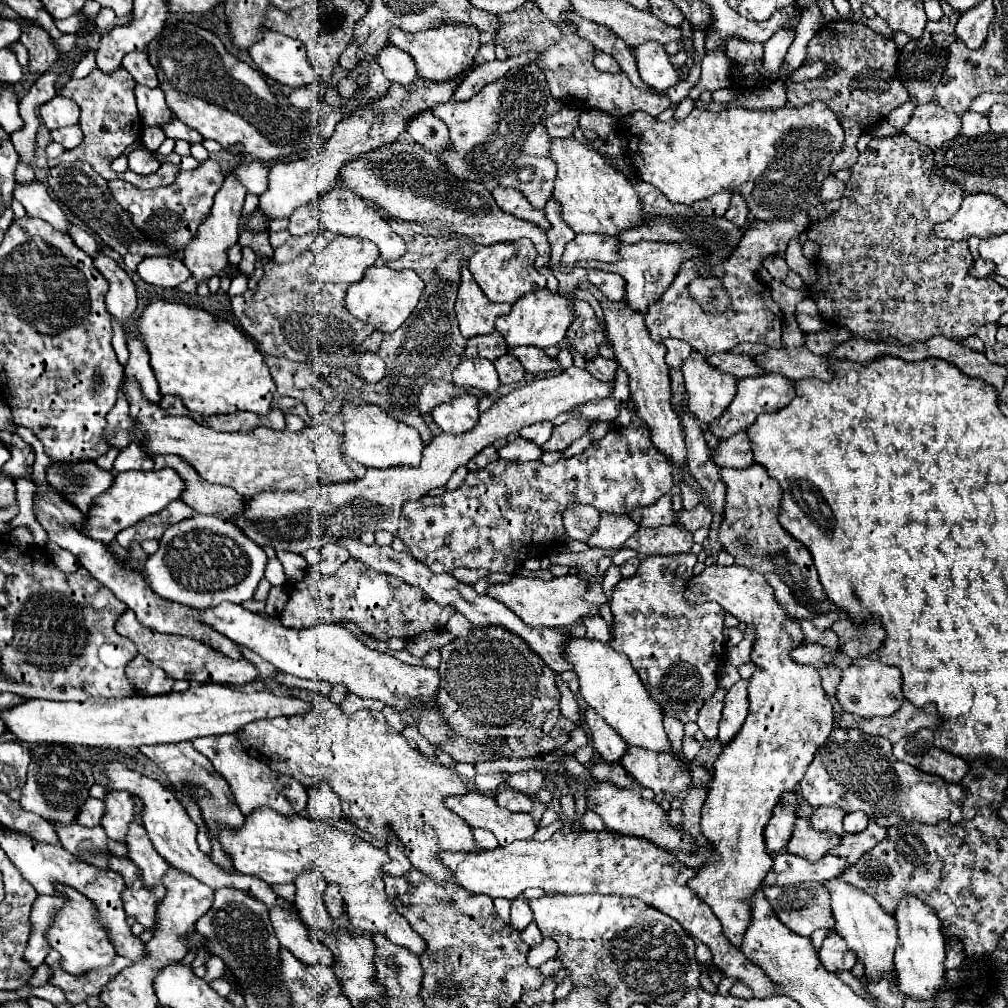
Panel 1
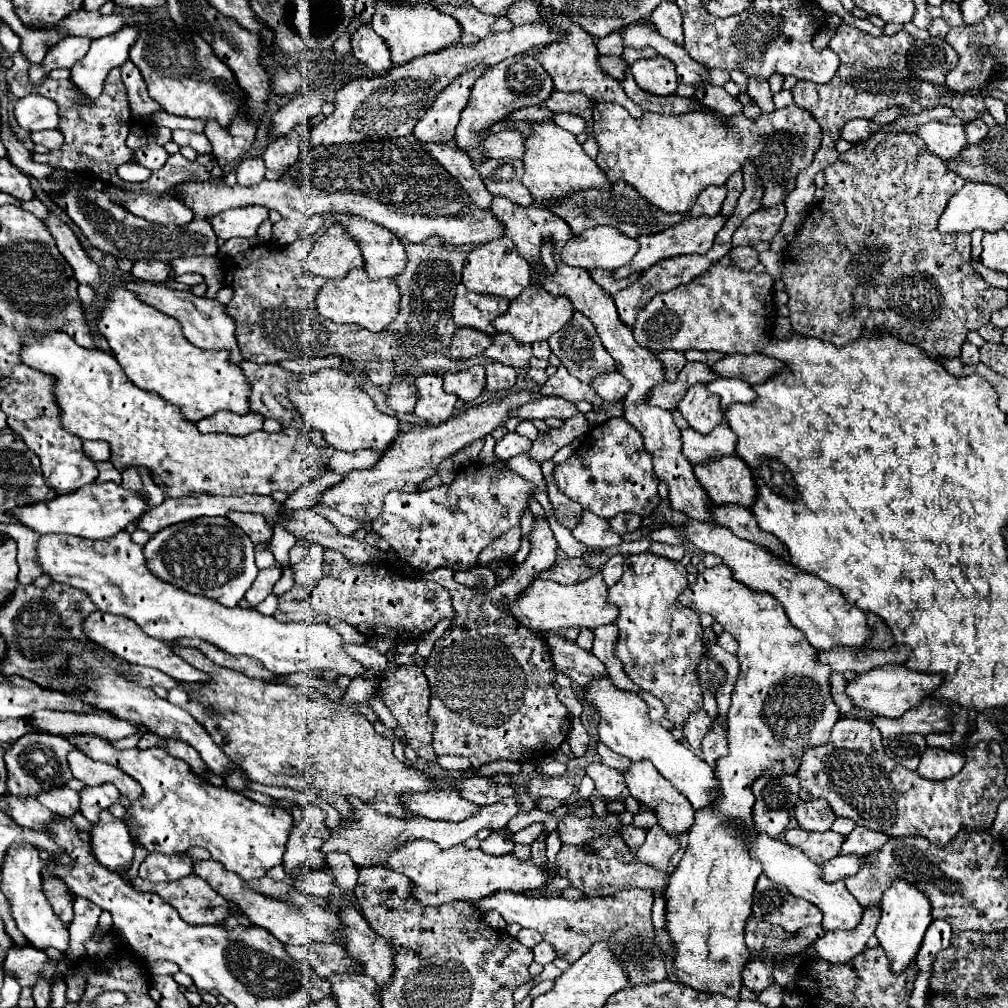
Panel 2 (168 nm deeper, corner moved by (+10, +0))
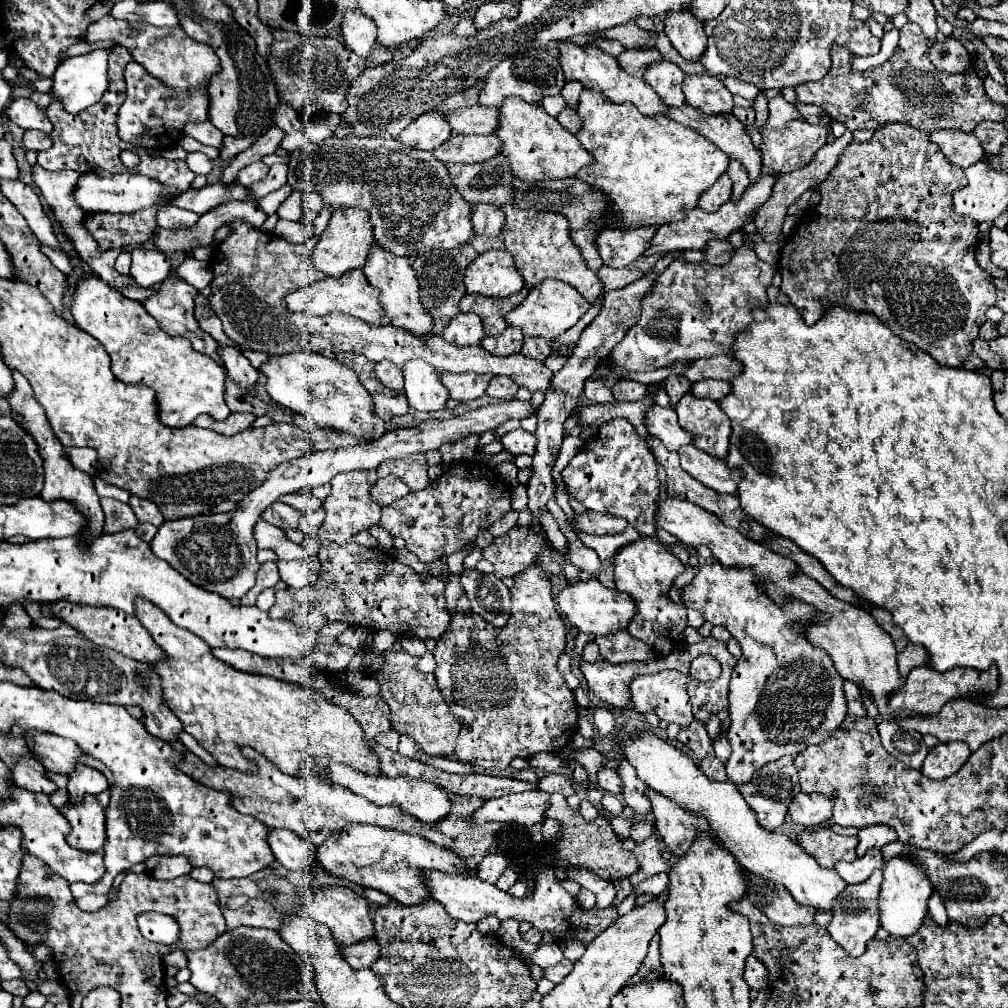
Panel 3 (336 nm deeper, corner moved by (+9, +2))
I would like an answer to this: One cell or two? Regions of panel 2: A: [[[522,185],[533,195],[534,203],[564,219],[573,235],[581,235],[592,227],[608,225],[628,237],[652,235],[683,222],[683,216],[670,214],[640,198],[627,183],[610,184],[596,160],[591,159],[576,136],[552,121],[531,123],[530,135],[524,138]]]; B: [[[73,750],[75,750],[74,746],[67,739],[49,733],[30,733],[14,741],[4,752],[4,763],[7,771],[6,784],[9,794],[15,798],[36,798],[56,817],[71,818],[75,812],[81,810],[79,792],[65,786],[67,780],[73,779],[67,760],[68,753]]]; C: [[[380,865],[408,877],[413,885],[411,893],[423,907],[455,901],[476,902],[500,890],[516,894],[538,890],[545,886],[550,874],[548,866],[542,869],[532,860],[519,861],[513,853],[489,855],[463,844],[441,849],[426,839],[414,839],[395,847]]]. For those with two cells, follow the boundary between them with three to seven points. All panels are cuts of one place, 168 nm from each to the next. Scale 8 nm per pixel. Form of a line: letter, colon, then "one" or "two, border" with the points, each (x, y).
A: two, border (611, 185), (573, 191), (546, 202), (535, 200)
B: two, border (64, 786), (44, 789), (36, 797)
C: one

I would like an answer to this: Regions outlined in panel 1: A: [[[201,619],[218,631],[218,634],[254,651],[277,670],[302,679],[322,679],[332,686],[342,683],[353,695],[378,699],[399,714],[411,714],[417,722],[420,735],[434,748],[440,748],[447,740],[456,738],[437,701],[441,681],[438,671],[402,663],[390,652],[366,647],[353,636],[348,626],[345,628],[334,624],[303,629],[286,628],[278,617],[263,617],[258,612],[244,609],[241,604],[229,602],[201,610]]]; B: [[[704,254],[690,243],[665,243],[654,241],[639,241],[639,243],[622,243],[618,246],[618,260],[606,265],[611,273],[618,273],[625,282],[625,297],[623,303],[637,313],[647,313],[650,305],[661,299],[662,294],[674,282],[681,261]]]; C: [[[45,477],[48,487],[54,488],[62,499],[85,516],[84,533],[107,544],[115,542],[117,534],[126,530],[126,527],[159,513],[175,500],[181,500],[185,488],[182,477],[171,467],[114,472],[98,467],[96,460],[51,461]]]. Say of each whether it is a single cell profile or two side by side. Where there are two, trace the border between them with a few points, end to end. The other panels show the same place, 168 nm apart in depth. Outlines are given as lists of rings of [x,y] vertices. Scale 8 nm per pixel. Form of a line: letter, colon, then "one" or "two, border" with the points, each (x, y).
A: one
B: one
C: two, border (117, 472), (109, 488), (93, 501), (86, 516)

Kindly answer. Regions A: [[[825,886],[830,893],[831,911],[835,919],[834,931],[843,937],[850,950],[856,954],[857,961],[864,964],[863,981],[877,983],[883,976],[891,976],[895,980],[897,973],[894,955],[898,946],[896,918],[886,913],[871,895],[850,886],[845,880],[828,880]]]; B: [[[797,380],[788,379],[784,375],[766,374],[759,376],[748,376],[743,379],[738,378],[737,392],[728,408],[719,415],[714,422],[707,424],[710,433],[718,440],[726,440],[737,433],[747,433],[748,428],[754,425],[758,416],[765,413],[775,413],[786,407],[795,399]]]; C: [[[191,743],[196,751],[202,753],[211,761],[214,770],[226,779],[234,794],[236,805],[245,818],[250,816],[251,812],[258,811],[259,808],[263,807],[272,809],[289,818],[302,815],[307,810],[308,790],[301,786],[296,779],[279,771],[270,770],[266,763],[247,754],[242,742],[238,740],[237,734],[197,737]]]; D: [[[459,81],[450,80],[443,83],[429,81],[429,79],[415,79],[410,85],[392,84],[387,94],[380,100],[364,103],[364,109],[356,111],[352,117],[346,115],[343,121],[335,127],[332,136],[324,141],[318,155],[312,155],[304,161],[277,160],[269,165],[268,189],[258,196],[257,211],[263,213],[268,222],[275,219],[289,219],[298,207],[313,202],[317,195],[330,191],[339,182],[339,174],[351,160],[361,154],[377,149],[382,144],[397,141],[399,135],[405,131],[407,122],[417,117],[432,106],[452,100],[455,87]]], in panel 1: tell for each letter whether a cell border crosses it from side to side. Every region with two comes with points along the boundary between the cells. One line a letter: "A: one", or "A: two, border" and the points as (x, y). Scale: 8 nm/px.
A: one
B: one
C: one
D: one

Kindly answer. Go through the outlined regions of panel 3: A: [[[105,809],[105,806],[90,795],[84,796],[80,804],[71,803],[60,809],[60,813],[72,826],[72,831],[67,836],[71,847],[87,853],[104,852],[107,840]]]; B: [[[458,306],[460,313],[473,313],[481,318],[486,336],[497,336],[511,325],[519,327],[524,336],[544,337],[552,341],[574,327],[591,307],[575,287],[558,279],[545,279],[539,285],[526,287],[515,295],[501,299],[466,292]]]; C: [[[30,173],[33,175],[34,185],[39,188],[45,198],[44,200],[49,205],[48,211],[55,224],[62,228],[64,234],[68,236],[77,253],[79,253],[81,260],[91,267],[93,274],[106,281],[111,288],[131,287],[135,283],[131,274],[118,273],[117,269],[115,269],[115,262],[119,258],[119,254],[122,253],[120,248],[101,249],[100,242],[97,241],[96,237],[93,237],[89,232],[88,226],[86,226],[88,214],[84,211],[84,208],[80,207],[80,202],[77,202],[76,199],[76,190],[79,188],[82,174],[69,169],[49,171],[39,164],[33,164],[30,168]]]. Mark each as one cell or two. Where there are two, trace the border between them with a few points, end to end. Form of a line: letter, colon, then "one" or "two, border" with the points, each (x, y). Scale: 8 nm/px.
A: one
B: two, border (529, 287), (522, 301), (504, 316), (504, 320), (508, 324)
C: one

